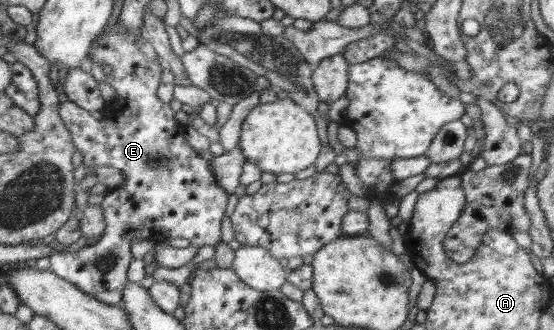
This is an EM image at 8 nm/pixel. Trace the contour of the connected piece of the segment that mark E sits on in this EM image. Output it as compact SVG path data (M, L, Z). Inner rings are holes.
M120 20L114 25L106 25L100 37L90 45L89 59L102 67L106 82L116 91L118 101L120 101L119 96L124 97L126 105L122 107L122 111L114 113L114 117L94 119L85 109L67 100L59 104L59 115L72 134L72 142L76 150L83 154L82 163L86 165L87 173L95 173L98 166L112 166L121 170L124 182L122 186L109 191L99 205L105 217L106 229L98 242L86 245L76 252L52 252L49 257L51 265L49 270L74 284L82 292L102 302L116 305L121 303L122 291L129 281L126 273L130 262L134 259L130 252L132 241L148 239L161 243L168 237L181 237L188 239L190 244L199 248L204 245L216 246L221 241L222 218L225 216L230 195L216 181L214 172L210 170L212 167L210 160L202 158L186 140L186 127L176 121L170 104L162 101L162 98L156 94L164 69L156 50L148 38L142 35L142 31L138 38L130 38L126 28L120 24Z

